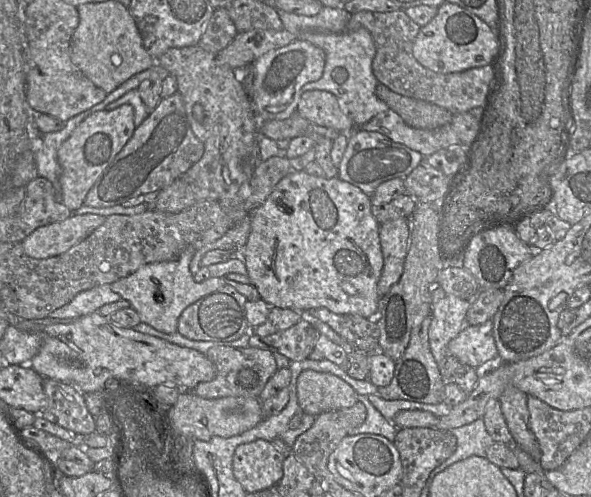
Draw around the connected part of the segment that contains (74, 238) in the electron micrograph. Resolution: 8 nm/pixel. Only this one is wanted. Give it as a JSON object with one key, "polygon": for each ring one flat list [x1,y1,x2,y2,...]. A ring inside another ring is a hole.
{"polygon":[[86,213,41,226,22,242,25,253,36,259,61,255,87,238,105,220,105,216]]}

